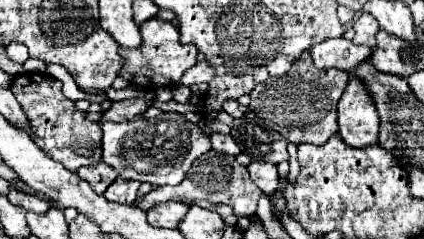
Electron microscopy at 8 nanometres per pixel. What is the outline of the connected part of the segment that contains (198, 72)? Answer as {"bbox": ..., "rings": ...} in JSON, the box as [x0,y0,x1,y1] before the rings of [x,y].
{"bbox":[180,61,214,87],"rings":[[[202,61],[202,63],[196,63],[192,69],[188,69],[184,73],[182,79],[180,79],[180,83],[186,85],[186,87],[190,87],[194,83],[208,83],[212,77],[214,77],[214,71],[210,69],[210,65],[206,61]]]}

